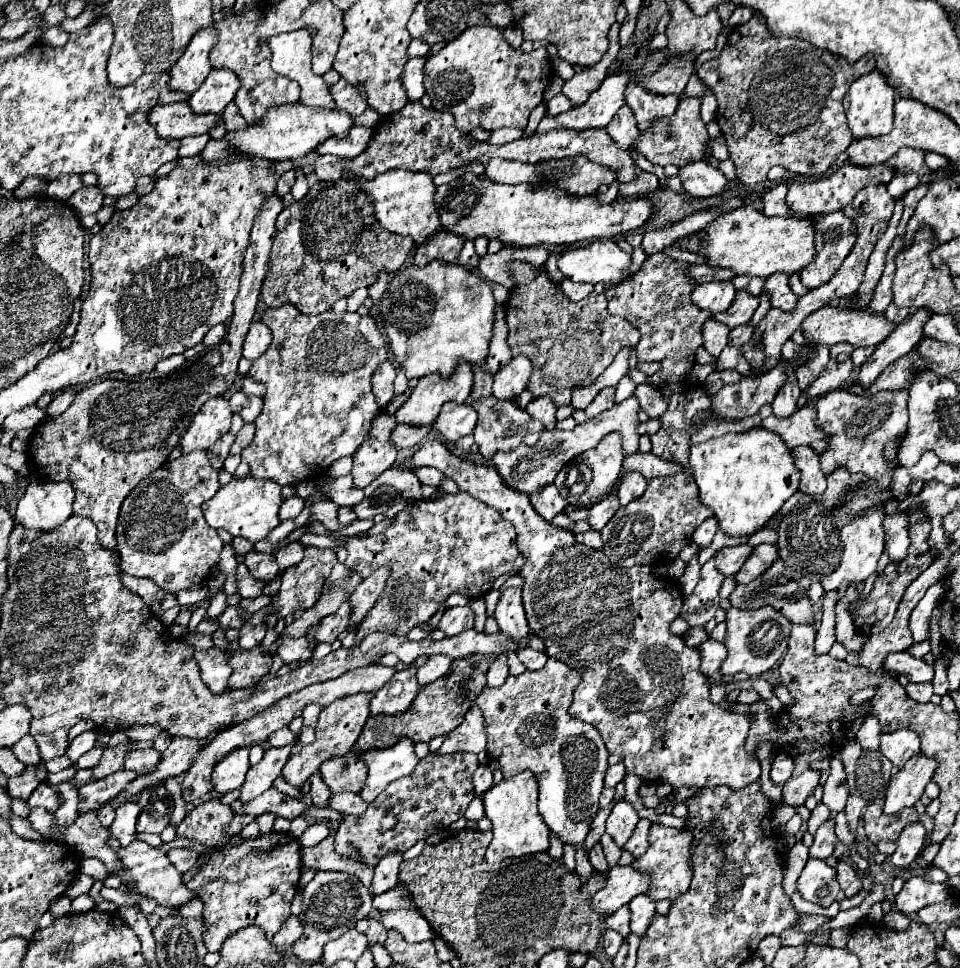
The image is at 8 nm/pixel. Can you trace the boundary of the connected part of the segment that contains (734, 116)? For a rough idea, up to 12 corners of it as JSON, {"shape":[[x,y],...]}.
{"shape":[[754,17],[716,59],[736,179],[824,175],[854,141],[848,63]]}

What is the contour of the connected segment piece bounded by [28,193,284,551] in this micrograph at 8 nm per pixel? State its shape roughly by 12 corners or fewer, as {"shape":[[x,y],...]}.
{"shape":[[258,209],[220,345],[164,379],[100,381],[38,425],[40,479],[116,551],[120,505],[238,375],[276,217]]}

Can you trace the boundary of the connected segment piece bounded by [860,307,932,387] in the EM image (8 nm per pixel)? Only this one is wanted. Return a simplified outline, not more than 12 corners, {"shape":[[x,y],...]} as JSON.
{"shape":[[922,307],[896,325],[888,339],[860,367],[870,387],[888,365],[924,339],[932,311]]}

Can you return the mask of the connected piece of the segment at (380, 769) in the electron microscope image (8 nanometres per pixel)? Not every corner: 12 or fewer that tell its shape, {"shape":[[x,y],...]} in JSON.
{"shape":[[410,739],[388,749],[364,751],[368,777],[360,791],[374,801],[392,781],[420,761]]}

